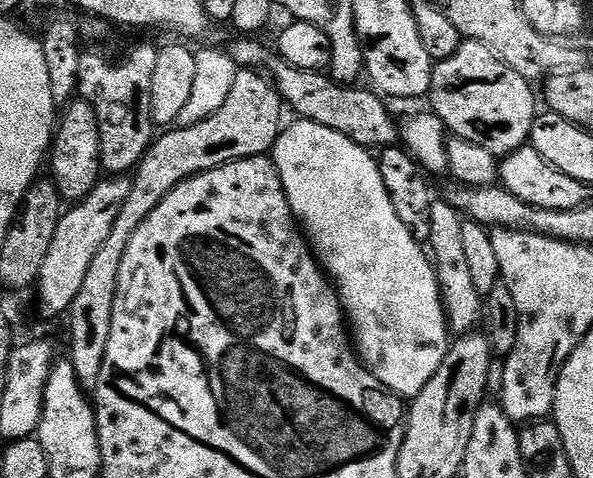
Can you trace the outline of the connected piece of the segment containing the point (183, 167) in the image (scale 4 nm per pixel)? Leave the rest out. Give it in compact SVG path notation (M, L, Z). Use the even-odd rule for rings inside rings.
M237 69L234 84L230 88L230 96L218 112L214 112L206 120L193 126L168 128L164 134L155 139L144 159L136 167L130 188L130 196L126 196L126 204L122 204L122 212L118 212L118 220L114 220L114 228L110 228L110 237L103 242L102 248L94 255L90 269L78 296L74 296L74 304L68 309L68 338L72 343L68 346L67 357L72 363L80 387L85 392L95 391L98 376L102 376L102 360L106 360L106 344L110 344L110 324L114 316L114 296L118 284L118 272L122 264L122 256L126 256L126 248L130 244L130 236L138 232L138 224L178 188L186 179L247 158L262 158L271 155L280 139L280 131L285 125L286 103L276 91L272 79L258 70Z

